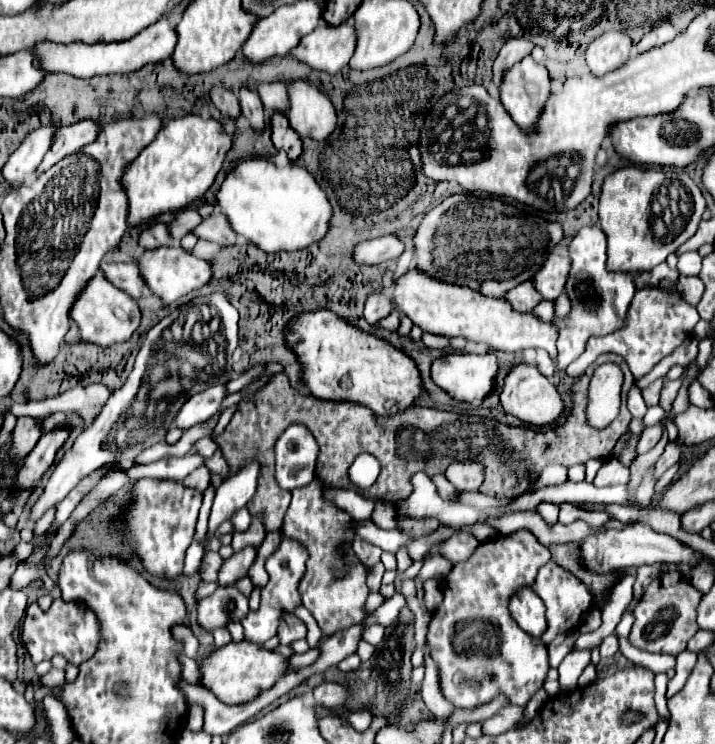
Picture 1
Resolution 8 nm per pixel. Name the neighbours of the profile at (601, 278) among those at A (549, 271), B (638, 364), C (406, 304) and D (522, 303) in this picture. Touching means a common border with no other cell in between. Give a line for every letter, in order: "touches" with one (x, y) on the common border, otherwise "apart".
A: touches (567, 276)
B: touches (604, 335)
C: touches (555, 343)
D: apart

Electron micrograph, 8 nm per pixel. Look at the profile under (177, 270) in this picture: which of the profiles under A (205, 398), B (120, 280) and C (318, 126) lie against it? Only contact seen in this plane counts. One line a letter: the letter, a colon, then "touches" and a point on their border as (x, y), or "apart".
A: apart
B: touches (142, 277)
C: apart

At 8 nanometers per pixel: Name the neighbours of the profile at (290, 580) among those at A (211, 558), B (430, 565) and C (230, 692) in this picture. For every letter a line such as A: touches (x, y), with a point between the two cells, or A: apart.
A: apart
B: apart
C: touches (252, 641)

